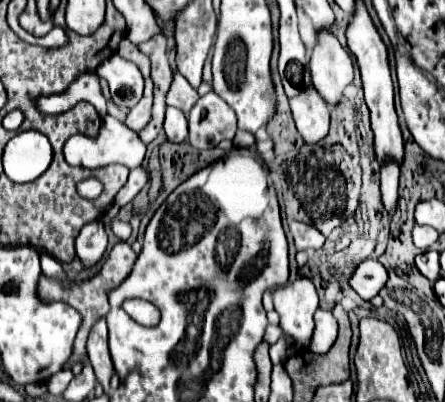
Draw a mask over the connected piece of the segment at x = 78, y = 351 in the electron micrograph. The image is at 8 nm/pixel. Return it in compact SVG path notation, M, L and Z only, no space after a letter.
M117 242L117 244L113 246L113 250L107 254L107 258L105 258L105 262L103 262L103 268L101 268L93 278L89 278L89 280L83 280L83 282L79 282L79 284L69 282L69 286L63 286L59 280L41 274L39 284L37 284L37 296L39 296L45 304L61 300L61 302L73 306L73 308L83 316L83 322L81 322L81 326L79 326L79 332L77 332L77 338L75 338L75 344L73 344L73 354L71 354L71 358L65 362L63 370L71 370L77 362L85 360L85 356L87 356L87 352L85 352L85 340L87 340L87 334L89 334L89 330L91 330L91 324L95 324L97 318L101 318L101 316L105 316L105 314L109 312L107 294L109 294L113 288L117 288L117 284L121 284L121 282L129 276L131 268L133 268L133 264L135 264L135 258L137 258L137 256L135 256L135 252L131 250L131 246L129 246L127 242Z

